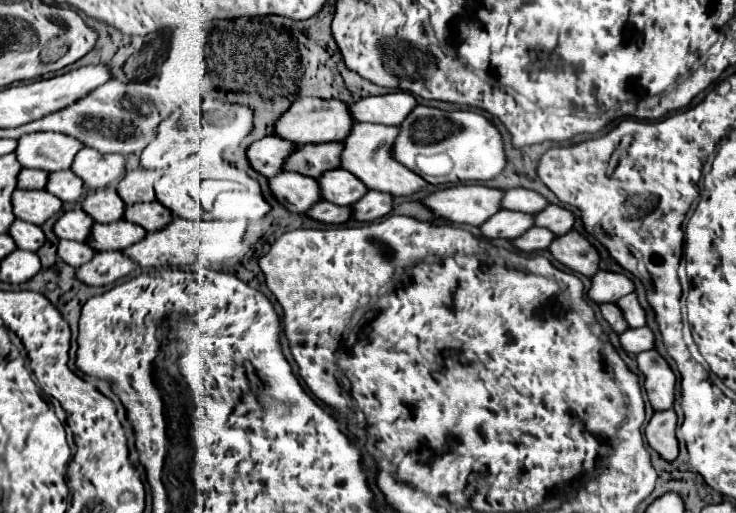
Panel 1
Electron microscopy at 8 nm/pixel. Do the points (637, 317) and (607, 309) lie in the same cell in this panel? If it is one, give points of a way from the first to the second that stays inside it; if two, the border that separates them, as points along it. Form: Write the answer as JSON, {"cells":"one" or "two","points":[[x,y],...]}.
{"cells":"two","points":[[616,303],[619,306],[619,309],[622,310],[623,317],[625,318],[625,321],[627,322],[627,325],[629,325],[629,327]]}

